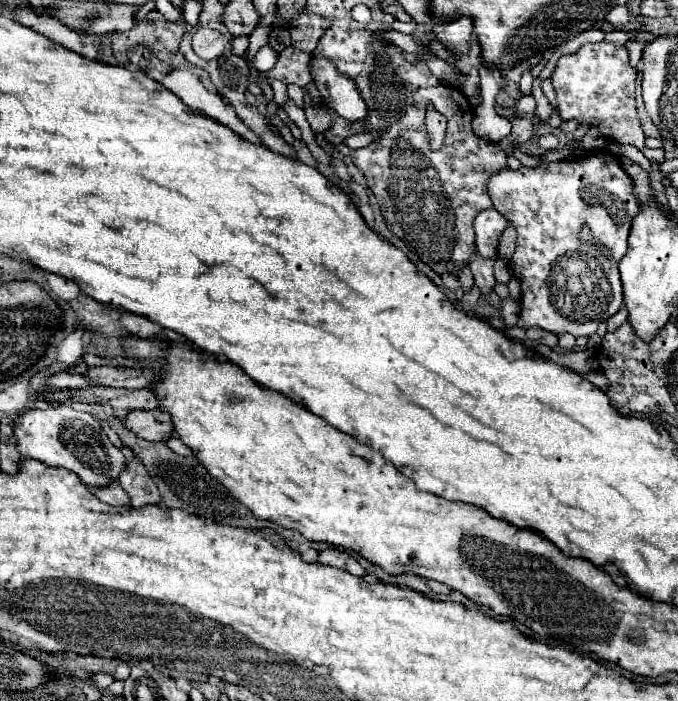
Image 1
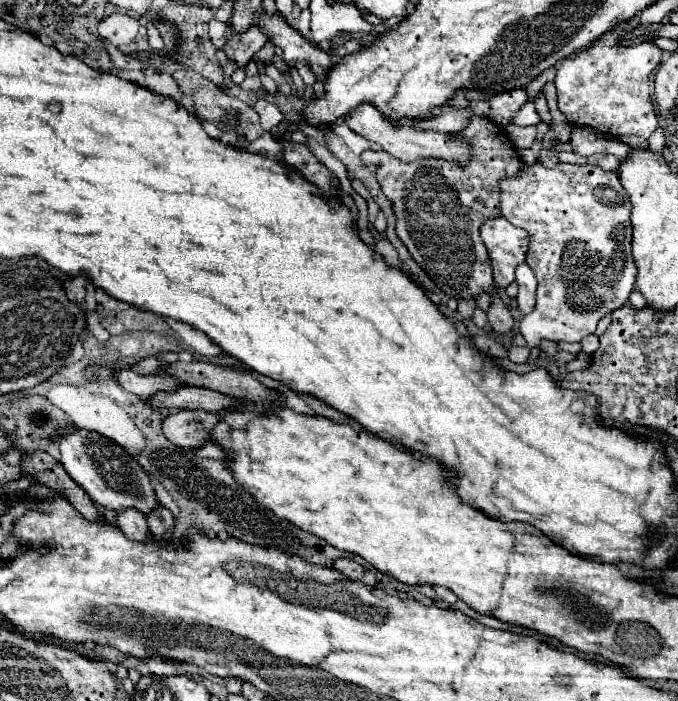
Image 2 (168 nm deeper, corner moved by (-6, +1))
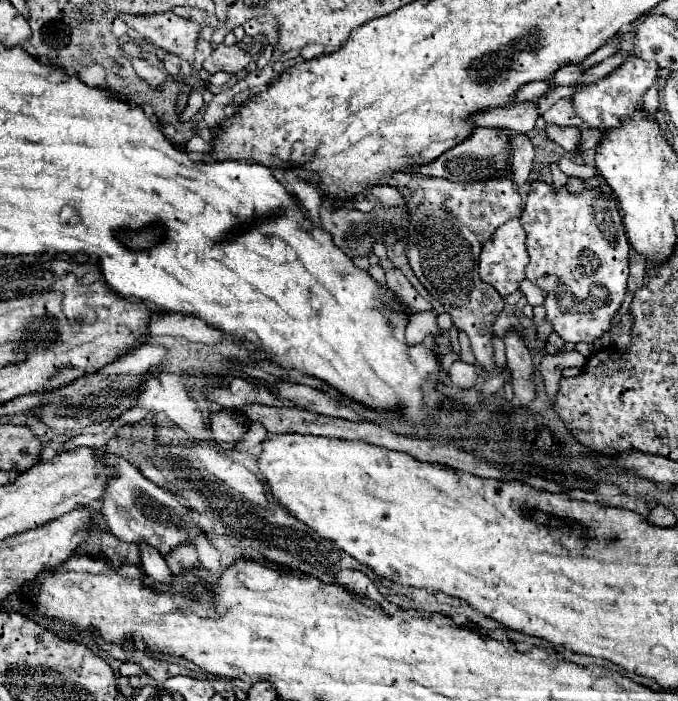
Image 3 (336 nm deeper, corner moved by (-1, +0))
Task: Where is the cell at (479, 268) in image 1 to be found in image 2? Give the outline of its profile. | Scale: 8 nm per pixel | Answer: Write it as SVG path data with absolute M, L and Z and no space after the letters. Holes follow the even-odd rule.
M496 291L490 293L490 297L492 297L492 305L490 305L490 309L488 309L488 323L490 323L490 327L492 327L494 331L498 331L498 333L508 333L508 331L512 331L514 319L512 319L508 307L502 303L502 299L498 297Z

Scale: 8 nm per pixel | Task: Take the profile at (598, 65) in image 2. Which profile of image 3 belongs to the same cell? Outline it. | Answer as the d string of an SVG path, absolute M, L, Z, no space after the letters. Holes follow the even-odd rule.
M629 56L617 70L613 70L609 76L597 80L591 86L583 86L575 92L573 96L573 106L577 114L585 120L589 128L615 128L619 126L623 116L631 116L635 110L643 106L643 94L645 90L657 80L657 64L655 62L645 62L641 58Z

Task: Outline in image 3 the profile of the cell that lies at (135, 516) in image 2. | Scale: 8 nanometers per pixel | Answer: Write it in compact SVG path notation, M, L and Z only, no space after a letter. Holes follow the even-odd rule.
M139 544L141 548L141 562L143 562L143 572L147 576L151 576L155 582L161 582L161 584L171 584L173 582L173 574L169 570L169 566L165 564L163 556L151 548L151 546L143 546Z

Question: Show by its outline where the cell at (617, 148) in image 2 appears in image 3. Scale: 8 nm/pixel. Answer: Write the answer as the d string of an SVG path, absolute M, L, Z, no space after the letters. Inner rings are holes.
M547 124L547 136L567 152L579 152L579 130L573 126Z

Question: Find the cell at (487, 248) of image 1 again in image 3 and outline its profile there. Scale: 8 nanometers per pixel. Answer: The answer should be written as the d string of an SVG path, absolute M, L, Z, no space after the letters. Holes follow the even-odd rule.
M509 220L501 224L491 238L481 248L481 260L479 260L479 276L483 282L495 286L495 290L505 298L519 290L519 284L525 280L525 266L529 262L527 250L525 250L525 230L521 228L519 220Z

